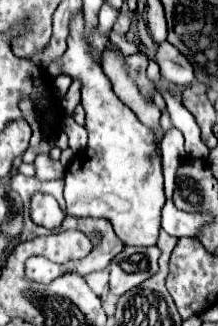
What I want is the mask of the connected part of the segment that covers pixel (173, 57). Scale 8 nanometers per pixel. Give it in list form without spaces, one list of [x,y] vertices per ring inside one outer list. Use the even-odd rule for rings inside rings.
[[[169,42],[157,44],[155,62],[159,64],[161,76],[167,82],[171,82],[175,86],[189,86],[191,84],[191,80],[193,80],[193,68],[191,68],[191,64]]]

